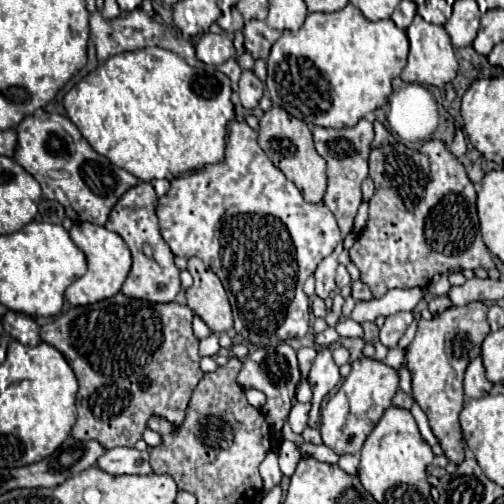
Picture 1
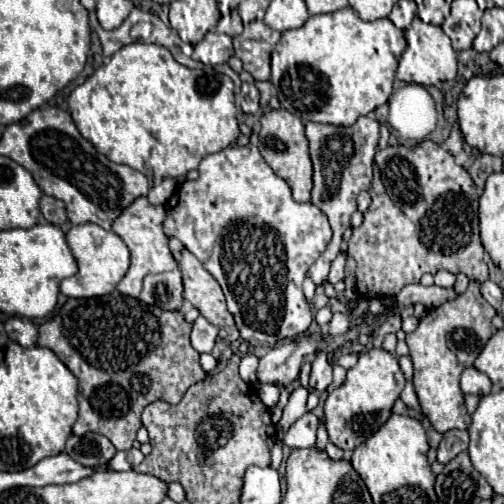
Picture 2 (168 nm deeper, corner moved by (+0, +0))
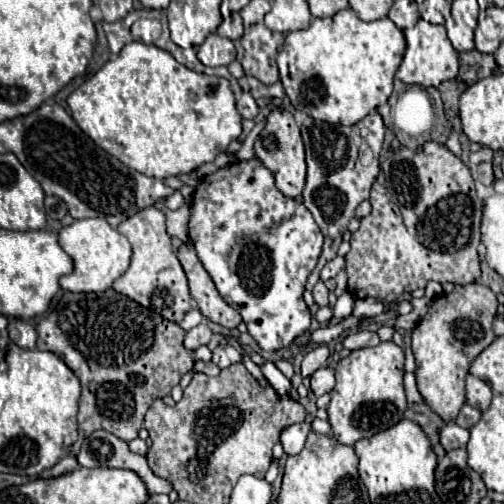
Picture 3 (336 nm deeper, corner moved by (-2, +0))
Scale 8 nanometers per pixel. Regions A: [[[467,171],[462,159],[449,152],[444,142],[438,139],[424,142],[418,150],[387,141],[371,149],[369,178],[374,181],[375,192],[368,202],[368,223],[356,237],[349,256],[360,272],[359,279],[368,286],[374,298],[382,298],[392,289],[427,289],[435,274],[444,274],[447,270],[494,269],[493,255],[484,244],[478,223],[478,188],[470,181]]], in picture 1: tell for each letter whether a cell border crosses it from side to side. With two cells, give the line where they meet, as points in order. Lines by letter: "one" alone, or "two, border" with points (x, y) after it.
A: one

